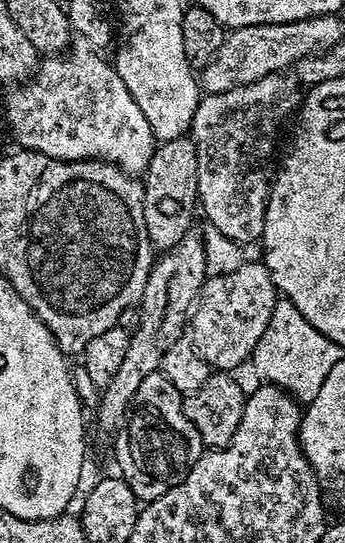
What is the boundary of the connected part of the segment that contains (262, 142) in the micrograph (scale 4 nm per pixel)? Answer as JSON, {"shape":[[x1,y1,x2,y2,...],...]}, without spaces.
{"shape":[[287,71,265,75,265,79,257,79,257,83,249,83,245,87,233,87,229,91,200,96,199,106,191,120,189,136,197,147,198,204,201,213,207,216,206,224,210,228,240,243,258,242,262,238,265,207,273,180,271,156,275,153,275,140,279,137,279,128,291,116,298,114,304,96,299,78]]}

